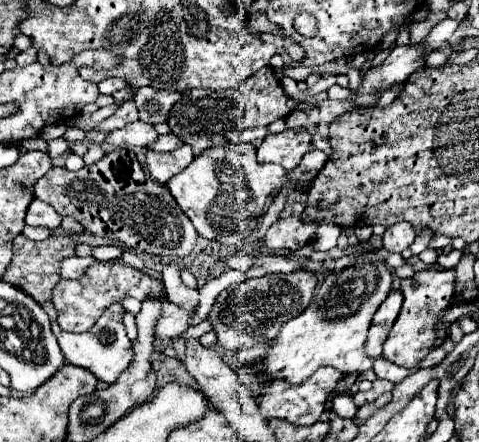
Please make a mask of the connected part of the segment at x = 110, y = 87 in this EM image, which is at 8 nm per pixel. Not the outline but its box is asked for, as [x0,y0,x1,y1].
[99,77,127,95]

